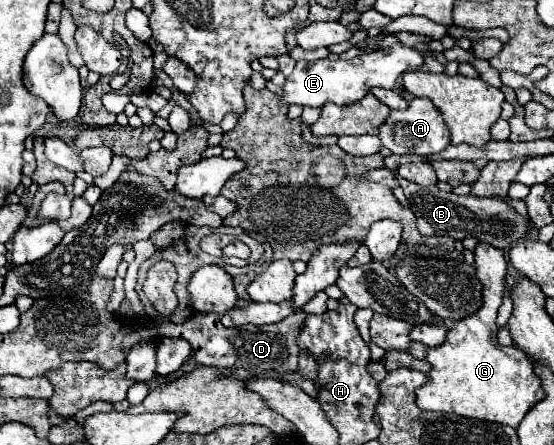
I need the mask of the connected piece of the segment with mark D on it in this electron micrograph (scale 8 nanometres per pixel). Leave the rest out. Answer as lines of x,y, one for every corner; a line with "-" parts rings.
304,311
292,313
290,317
272,323
272,325
242,325
234,329
222,327
220,319
216,313
200,315
196,313
188,321
176,325
176,323
158,323
158,327
142,327
138,332
132,332
125,336
122,342
123,351
128,354
133,345
139,343
142,339
150,337
182,337
186,339
192,349
198,365
212,365
212,367
240,367
246,369
252,375
262,375
268,371
292,375
298,369
298,345
296,337
302,327
302,321
308,315

